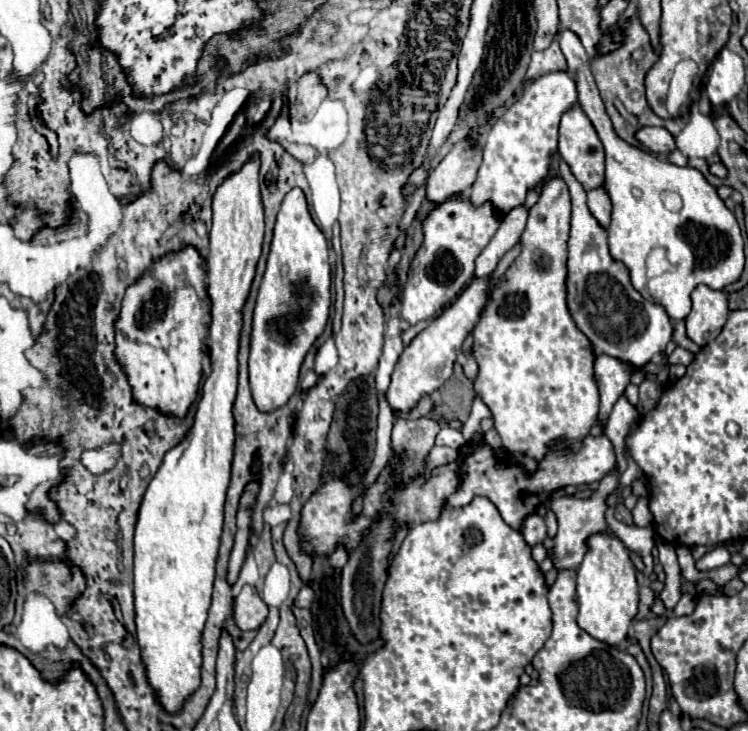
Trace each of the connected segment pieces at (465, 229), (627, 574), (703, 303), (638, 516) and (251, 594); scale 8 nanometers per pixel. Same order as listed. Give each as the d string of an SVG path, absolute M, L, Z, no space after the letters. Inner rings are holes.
M466 192L452 194L440 202L422 222L424 242L410 264L408 282L402 292L400 316L410 324L416 324L420 320L430 322L444 304L454 300L456 294L472 280L474 262L498 230L500 220L502 216L492 202L474 206Z
M610 530L596 532L586 540L586 554L578 566L576 578L576 604L578 604L578 626L596 640L610 646L620 646L628 636L628 628L638 610L638 584L636 568L630 560L628 548Z
M700 284L692 292L692 310L686 316L686 334L698 346L712 342L728 320L728 294Z
M640 498L637 502L637 505L631 511L634 521L643 521L643 525L652 524L652 514L648 508L648 499Z
M244 586L234 602L234 622L240 630L258 630L268 616L268 606L264 606L254 586Z

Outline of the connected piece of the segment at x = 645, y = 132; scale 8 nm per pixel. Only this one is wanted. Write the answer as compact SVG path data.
M644 126L640 128L634 138L646 146L648 150L656 152L656 154L668 154L670 150L676 148L672 134L666 128L652 128L652 126Z

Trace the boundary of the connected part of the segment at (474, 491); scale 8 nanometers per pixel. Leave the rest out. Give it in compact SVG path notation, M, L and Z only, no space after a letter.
M588 436L584 440L584 446L578 452L568 452L564 444L552 448L552 452L540 462L540 470L532 474L526 472L522 466L510 464L508 454L506 456L498 454L494 448L484 444L484 440L480 440L478 444L472 444L472 454L464 458L462 472L460 472L460 478L462 478L460 490L452 494L452 498L448 498L446 506L448 508L466 506L474 496L486 496L496 504L504 522L520 530L520 522L528 514L532 514L536 506L544 504L544 500L548 500L554 490L570 486L570 484L584 486L584 484L598 482L612 470L616 470L616 452L612 442L606 436L604 438Z

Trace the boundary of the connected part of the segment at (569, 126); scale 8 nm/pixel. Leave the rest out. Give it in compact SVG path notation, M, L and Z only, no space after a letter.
M578 104L568 108L560 118L558 150L560 150L560 156L568 162L576 180L584 186L584 190L598 188L604 182L604 148L600 146L600 138L596 138L592 122L588 122L588 116L582 112Z

